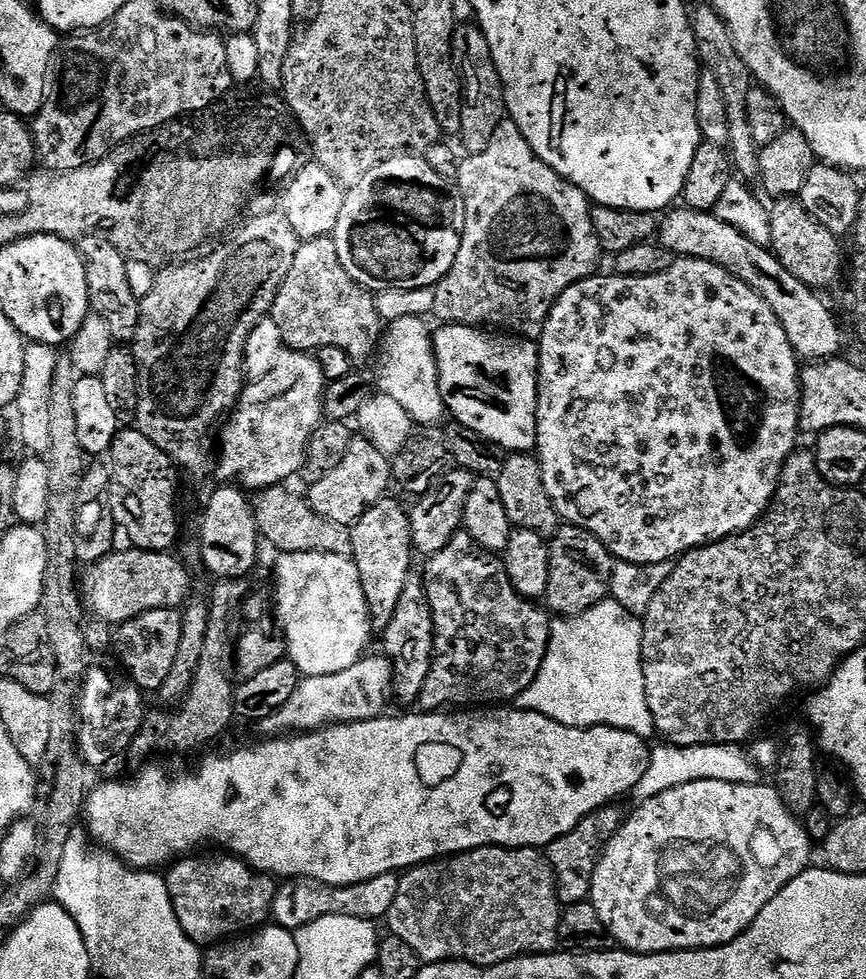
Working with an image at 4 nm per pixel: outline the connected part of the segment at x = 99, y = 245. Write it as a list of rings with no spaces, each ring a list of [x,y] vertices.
[[[83,236],[78,242],[80,257],[86,268],[86,282],[90,290],[91,311],[103,318],[110,329],[110,334],[118,342],[131,342],[136,339],[138,322],[140,321],[140,301],[130,288],[127,273],[128,261],[122,253],[114,250],[114,246],[101,236]]]

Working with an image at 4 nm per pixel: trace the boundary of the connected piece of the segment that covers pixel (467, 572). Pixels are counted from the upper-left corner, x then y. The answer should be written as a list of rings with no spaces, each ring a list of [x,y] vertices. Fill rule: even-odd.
[[[466,531],[457,532],[454,538],[450,538],[450,542],[446,546],[442,546],[442,550],[438,550],[438,554],[427,557],[425,564],[428,565],[422,569],[422,575],[426,586],[426,594],[430,598],[430,610],[434,614],[436,650],[432,658],[432,669],[426,678],[426,686],[422,686],[420,691],[419,707],[422,706],[421,709],[424,712],[440,712],[447,709],[444,708],[447,704],[460,704],[456,706],[504,706],[515,701],[524,693],[526,686],[530,686],[530,682],[534,682],[534,678],[546,658],[546,650],[550,642],[550,630],[552,629],[552,620],[549,613],[537,601],[520,596],[514,590],[514,586],[506,574],[503,559],[499,555],[487,552],[482,546],[478,546],[478,542],[474,542],[474,538],[470,538],[470,534]]]

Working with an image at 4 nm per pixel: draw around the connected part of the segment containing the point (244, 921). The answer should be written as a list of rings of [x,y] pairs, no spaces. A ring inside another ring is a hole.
[[[189,854],[177,859],[167,869],[169,872],[166,872],[170,902],[174,906],[174,914],[185,934],[197,946],[211,946],[225,938],[236,938],[241,934],[251,933],[253,930],[267,925],[272,915],[272,903],[278,887],[277,881],[271,875],[255,872],[239,856],[231,854],[220,854],[224,856],[200,855]]]

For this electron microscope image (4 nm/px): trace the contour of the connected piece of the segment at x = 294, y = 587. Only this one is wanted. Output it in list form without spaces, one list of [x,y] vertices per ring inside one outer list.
[[[285,552],[279,559],[276,564],[274,612],[286,641],[287,659],[294,662],[301,677],[350,670],[350,666],[369,651],[368,639],[374,636],[366,594],[362,594],[362,582],[358,578],[358,566],[351,556],[325,552]]]

